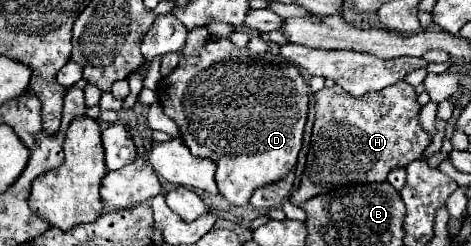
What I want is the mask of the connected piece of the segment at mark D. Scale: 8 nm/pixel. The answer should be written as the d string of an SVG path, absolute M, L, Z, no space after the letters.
M209 37L205 47L201 49L201 53L197 55L181 55L179 59L179 65L169 73L165 75L159 85L157 85L157 97L159 97L159 105L163 107L165 115L169 119L173 119L177 125L179 125L179 131L181 131L181 139L183 143L189 147L189 151L195 155L195 157L209 157L215 161L217 165L217 187L219 187L219 193L233 205L247 205L253 191L257 187L263 187L263 185L269 185L269 183L275 183L279 181L281 177L285 177L293 165L297 163L297 155L301 151L301 141L303 141L303 129L305 129L305 123L307 123L307 109L309 109L309 89L299 73L299 69L287 61L285 57L281 55L273 55L273 53L263 53L263 55L255 55L251 53L249 49L239 49L231 43L231 39L219 39L219 37Z

